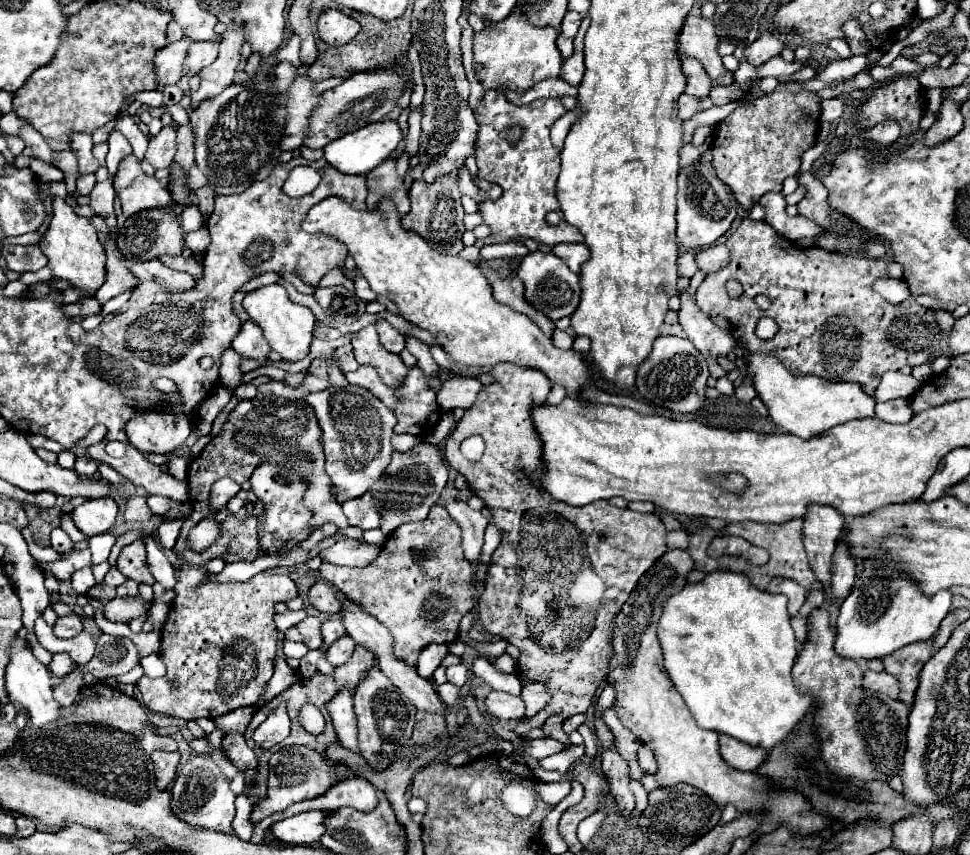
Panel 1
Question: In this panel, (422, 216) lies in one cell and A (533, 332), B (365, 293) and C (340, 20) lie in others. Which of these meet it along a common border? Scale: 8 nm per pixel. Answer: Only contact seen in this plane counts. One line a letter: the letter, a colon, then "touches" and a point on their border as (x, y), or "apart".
A: touches (425, 239)
B: apart
C: apart

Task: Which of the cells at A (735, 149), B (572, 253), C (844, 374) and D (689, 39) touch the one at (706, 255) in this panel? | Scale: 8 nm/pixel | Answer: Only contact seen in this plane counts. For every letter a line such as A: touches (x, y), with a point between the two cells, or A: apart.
A: apart
B: apart
C: touches (727, 264)
D: apart

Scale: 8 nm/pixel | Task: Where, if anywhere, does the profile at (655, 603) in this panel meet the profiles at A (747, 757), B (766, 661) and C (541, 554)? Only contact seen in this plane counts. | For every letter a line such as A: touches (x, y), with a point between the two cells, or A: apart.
A: touches (726, 763)
B: touches (667, 672)
C: touches (621, 608)

